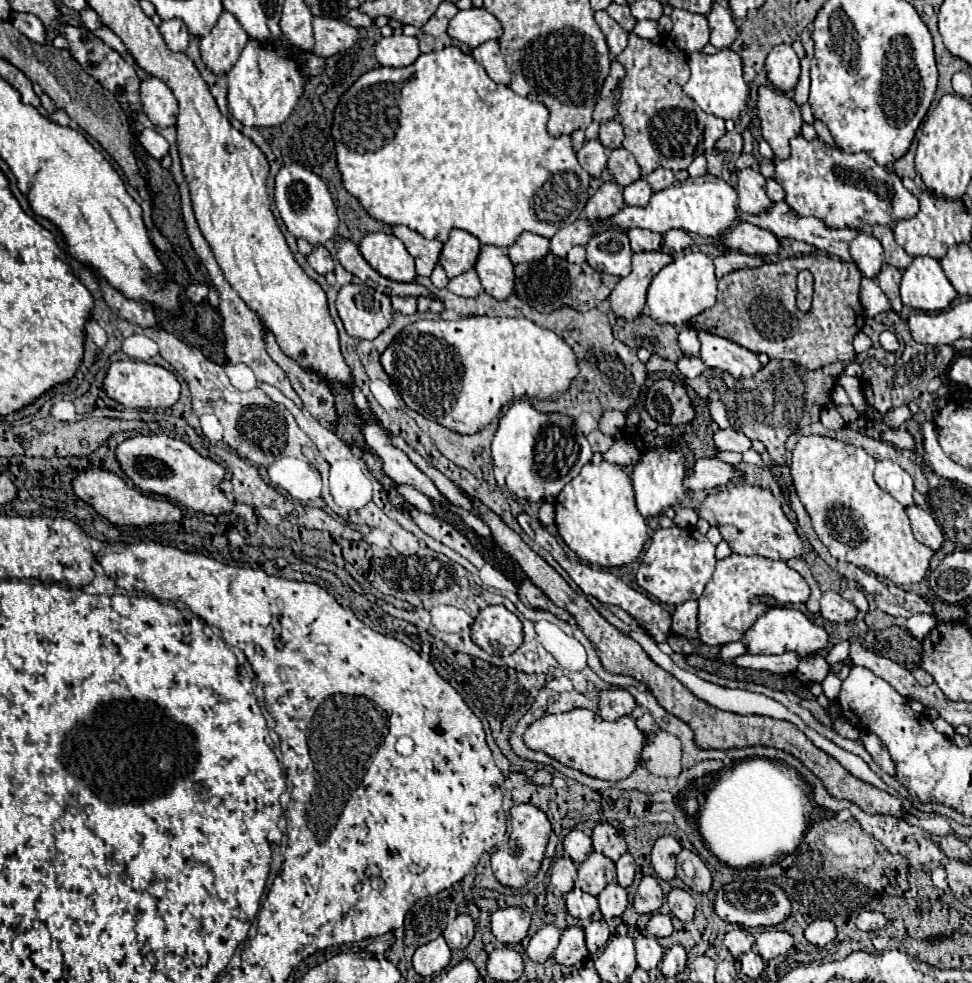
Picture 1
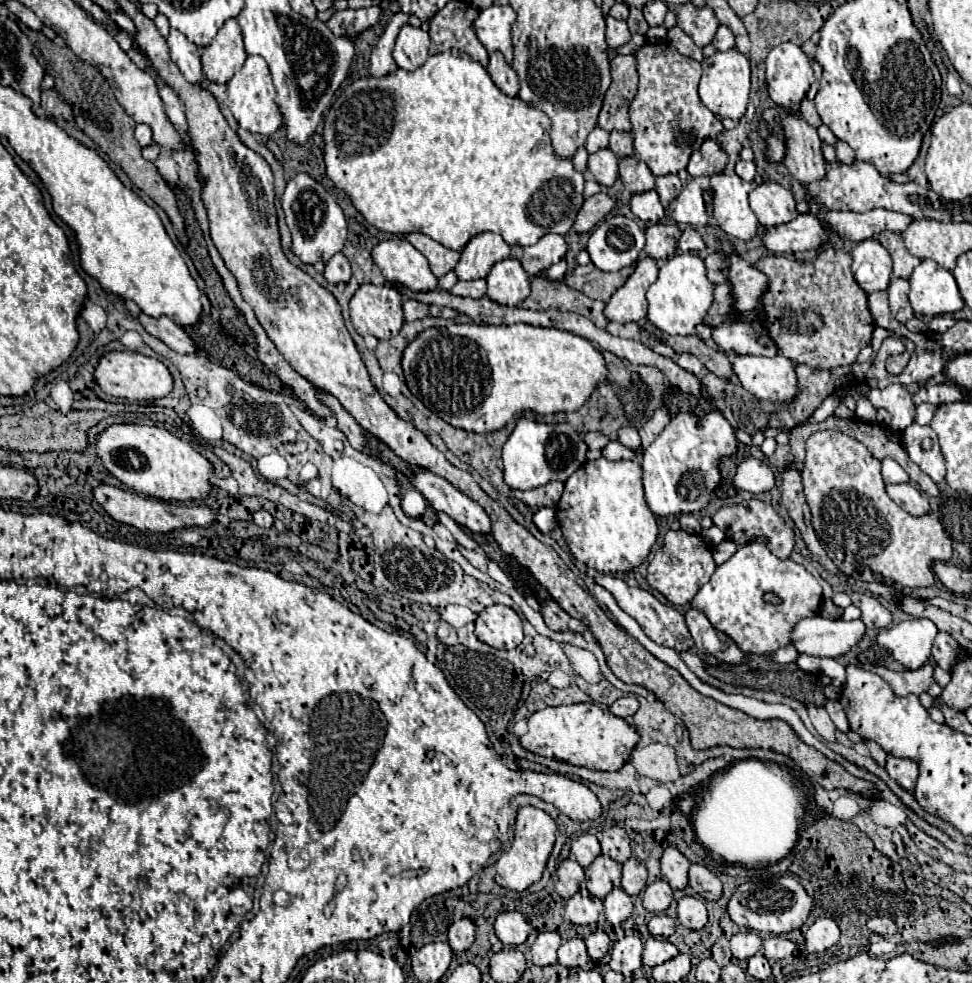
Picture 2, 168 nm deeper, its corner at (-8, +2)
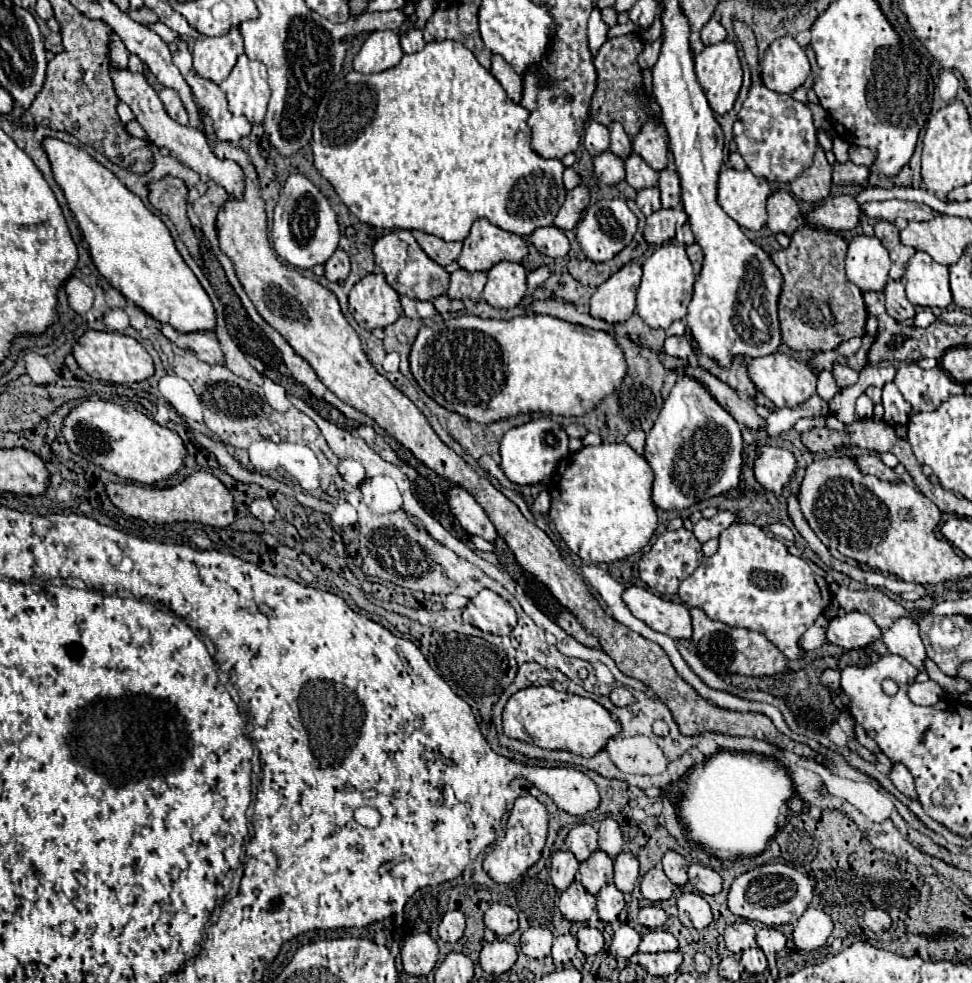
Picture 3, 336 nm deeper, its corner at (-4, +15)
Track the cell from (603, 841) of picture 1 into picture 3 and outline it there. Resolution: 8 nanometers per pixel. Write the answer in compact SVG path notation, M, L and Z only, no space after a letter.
M603 819L599 825L599 849L615 859L623 851L623 837L617 821Z

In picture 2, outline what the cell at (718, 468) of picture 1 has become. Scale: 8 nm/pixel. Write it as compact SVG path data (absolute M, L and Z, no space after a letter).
M747 458L737 466L735 476L731 478L731 484L739 490L761 494L761 492L767 492L773 488L775 476L773 476L771 468L767 464L763 464L761 460Z

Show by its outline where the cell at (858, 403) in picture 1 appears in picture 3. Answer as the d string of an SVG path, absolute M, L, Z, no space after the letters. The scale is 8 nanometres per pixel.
M861 395L859 399L857 399L857 409L855 409L855 415L857 417L871 417L873 415L873 403L871 403L871 399L867 397L867 395Z

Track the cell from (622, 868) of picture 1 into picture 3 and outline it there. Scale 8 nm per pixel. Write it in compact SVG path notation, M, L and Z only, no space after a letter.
M623 851L615 859L615 887L621 893L631 893L639 879L639 861L633 853Z

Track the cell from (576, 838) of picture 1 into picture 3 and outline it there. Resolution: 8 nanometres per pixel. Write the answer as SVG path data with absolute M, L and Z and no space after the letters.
M577 825L569 831L565 847L579 859L585 861L593 851L597 851L597 831L591 825Z

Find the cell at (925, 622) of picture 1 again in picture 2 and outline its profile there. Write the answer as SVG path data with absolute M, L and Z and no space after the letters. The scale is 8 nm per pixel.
M915 618L879 630L875 642L879 642L883 648L889 648L897 662L917 670L929 660L935 634L937 626L931 620Z

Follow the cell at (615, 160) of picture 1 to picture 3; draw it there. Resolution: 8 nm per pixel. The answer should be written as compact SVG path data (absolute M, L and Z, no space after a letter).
M633 153L627 161L625 161L625 171L627 171L627 177L625 181L641 191L641 189L647 189L647 187L655 187L657 181L659 181L659 173L655 169L651 169L637 153Z

